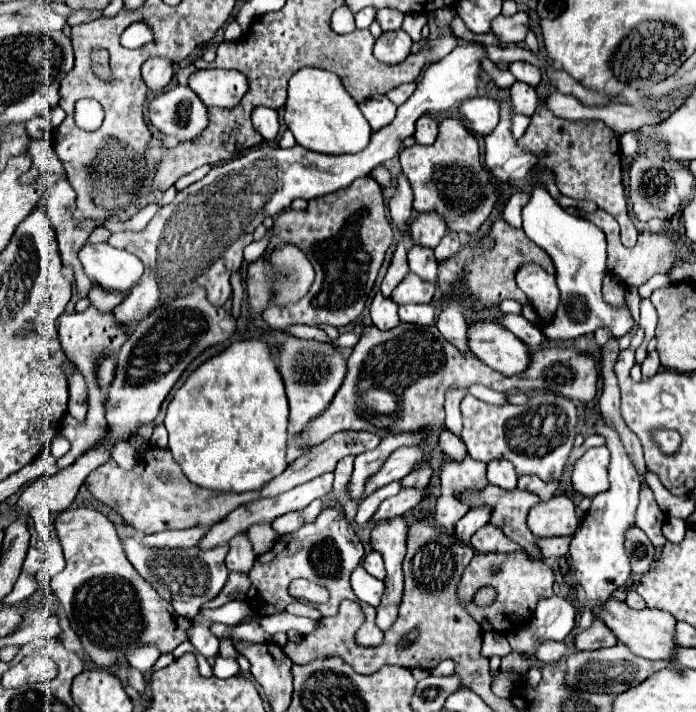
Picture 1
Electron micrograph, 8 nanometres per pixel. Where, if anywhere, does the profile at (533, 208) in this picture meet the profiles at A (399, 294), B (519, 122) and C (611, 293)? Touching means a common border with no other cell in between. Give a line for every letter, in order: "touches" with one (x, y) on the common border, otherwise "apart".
A: apart
B: apart
C: touches (603, 297)

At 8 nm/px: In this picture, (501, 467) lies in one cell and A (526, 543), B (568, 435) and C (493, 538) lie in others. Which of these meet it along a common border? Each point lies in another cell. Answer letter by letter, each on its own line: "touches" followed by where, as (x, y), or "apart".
A: touches (501, 487)
B: touches (508, 461)
C: apart

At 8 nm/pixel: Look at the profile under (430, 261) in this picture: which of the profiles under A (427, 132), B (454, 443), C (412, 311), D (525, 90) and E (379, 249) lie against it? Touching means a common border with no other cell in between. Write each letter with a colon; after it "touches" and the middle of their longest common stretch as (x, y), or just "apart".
A: apart
B: apart
C: apart
D: apart
E: apart

